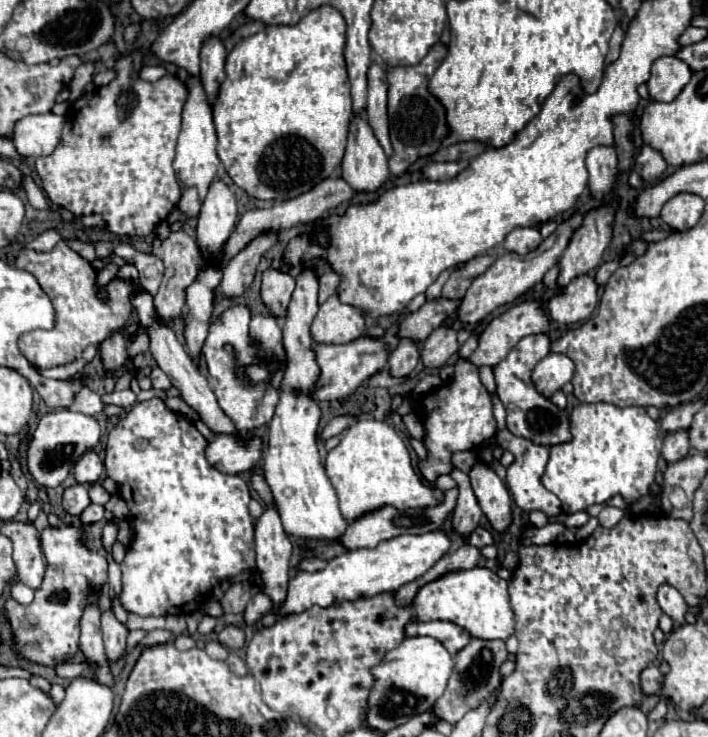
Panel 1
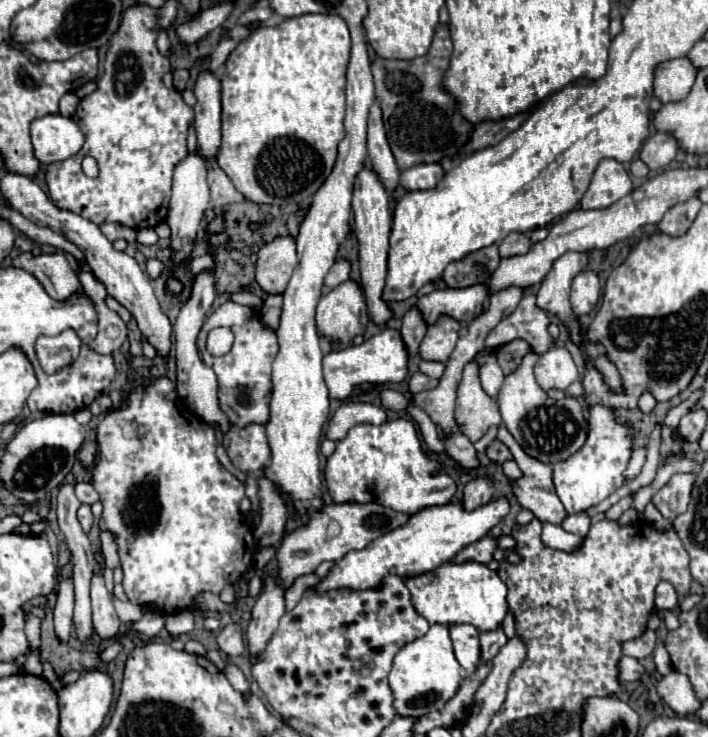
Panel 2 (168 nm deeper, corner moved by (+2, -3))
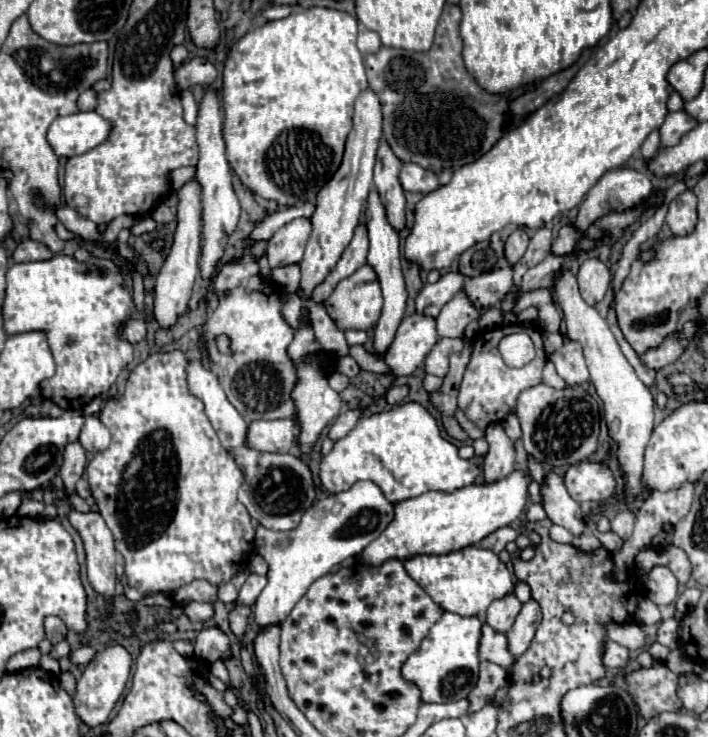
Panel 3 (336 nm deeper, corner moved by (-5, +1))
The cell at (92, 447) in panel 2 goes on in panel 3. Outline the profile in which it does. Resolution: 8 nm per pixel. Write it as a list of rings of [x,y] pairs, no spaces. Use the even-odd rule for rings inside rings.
[[[88,416],[86,418],[86,424],[84,424],[84,430],[80,432],[80,440],[82,448],[86,452],[102,452],[110,446],[110,432],[108,428],[98,420],[98,416]]]

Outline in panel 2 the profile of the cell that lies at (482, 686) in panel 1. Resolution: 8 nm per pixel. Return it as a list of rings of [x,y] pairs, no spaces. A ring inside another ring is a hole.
[[[499,626],[497,630],[489,630],[489,632],[481,632],[481,658],[483,662],[493,660],[493,656],[499,652],[499,648],[507,642],[507,636],[503,632],[503,626]]]

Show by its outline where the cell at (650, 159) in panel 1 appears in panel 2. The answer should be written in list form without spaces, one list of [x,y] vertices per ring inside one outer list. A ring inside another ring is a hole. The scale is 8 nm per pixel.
[[[655,132],[641,148],[639,152],[639,158],[651,168],[651,170],[657,170],[657,168],[665,168],[677,154],[679,146],[677,146],[677,140],[671,132]]]

